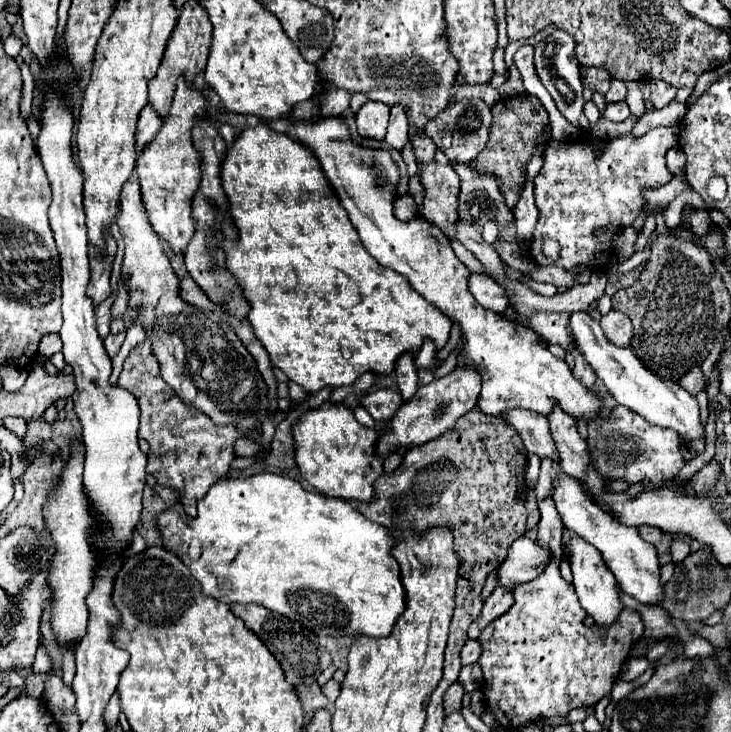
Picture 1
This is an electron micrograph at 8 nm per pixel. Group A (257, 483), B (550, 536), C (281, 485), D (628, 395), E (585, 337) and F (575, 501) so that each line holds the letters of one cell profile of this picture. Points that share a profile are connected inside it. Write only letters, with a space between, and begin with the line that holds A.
A C
B
D E
F

